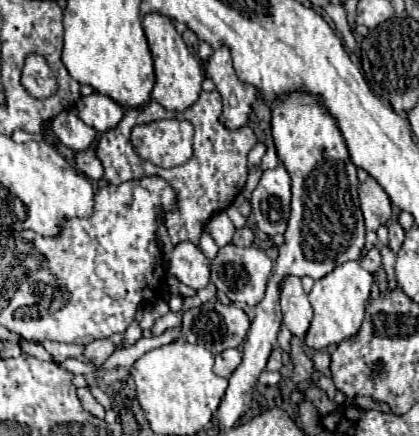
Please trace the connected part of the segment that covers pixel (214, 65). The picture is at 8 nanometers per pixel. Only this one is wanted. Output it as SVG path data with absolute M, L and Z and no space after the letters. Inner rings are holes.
M226 45L216 47L214 53L210 55L210 59L206 61L206 75L214 81L218 93L222 95L222 103L224 103L222 119L226 127L236 129L246 125L256 97L256 89L248 83L242 83L236 77L232 69L230 49Z

